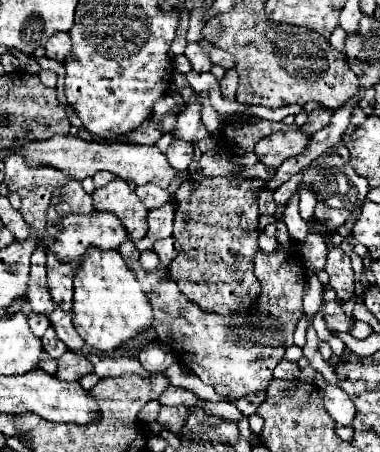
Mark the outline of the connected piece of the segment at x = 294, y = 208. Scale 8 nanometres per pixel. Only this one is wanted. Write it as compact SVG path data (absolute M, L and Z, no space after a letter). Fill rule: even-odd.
M297 192L287 202L287 210L285 210L285 220L283 222L287 224L287 230L289 230L293 240L305 240L309 228L307 228L307 222L299 216L299 194Z

